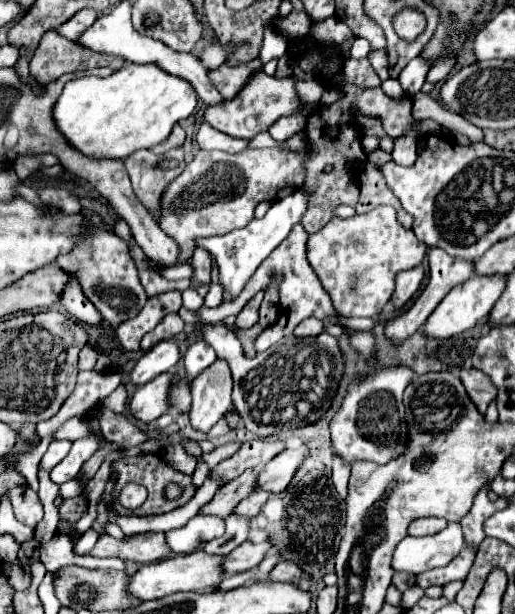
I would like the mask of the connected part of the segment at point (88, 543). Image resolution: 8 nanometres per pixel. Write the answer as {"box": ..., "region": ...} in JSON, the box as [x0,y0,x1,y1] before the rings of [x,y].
{"box":[73,531,97,557],"region":[[[87,531],[87,533],[83,533],[83,537],[73,545],[73,553],[75,555],[79,555],[79,557],[83,557],[83,555],[89,555],[89,551],[95,547],[95,543],[97,543],[97,533],[95,531]]]}

